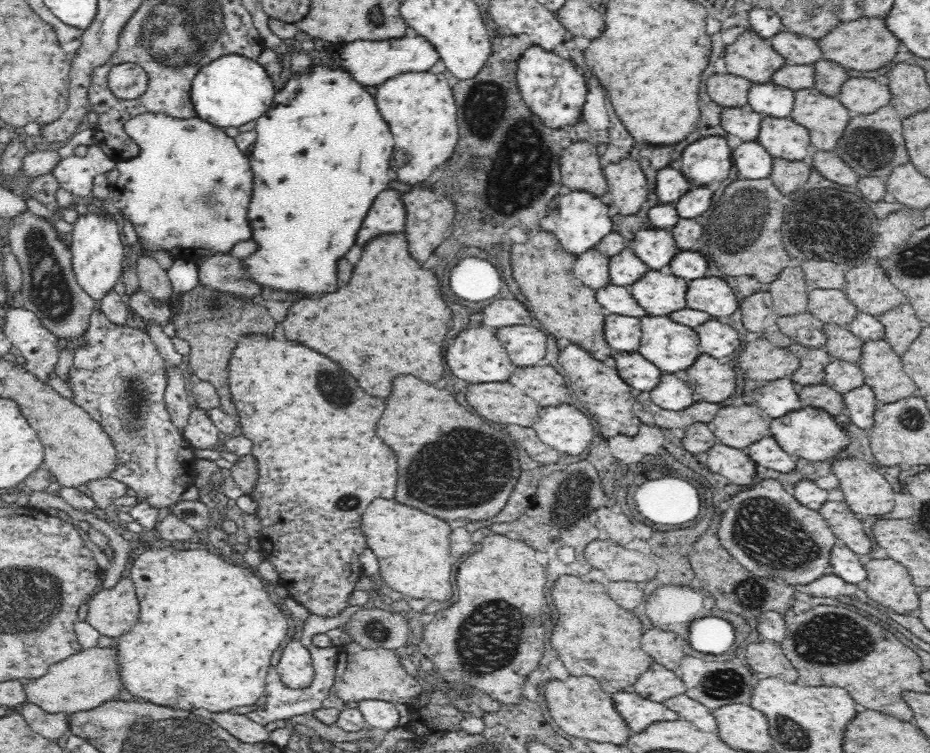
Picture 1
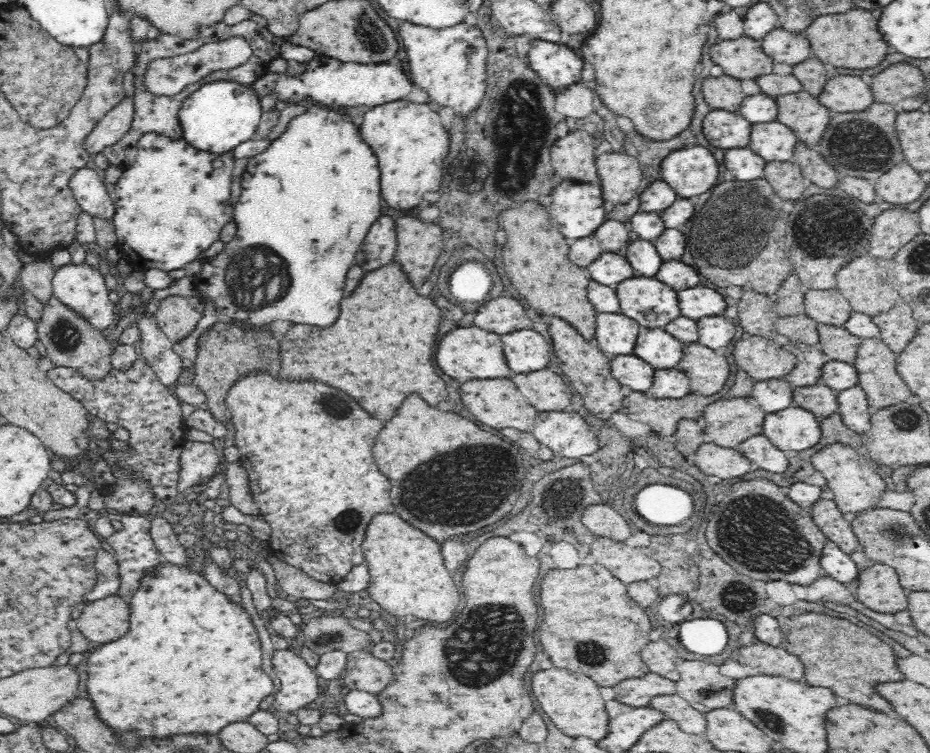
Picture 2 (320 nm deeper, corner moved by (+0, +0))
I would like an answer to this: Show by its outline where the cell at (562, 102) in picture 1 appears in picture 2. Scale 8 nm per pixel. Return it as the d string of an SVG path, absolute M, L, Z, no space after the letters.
M533 39L527 57L531 70L552 91L580 82L582 60L568 44Z

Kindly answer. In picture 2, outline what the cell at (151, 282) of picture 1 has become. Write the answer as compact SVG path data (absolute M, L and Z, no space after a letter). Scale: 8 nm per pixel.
M170 294L158 300L158 310L153 313L153 319L167 338L174 342L183 339L194 330L202 313L203 304L200 296Z

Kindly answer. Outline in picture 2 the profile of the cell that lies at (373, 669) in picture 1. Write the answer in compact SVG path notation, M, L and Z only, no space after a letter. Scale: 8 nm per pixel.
M369 650L347 653L347 663L342 677L350 690L378 694L394 682L393 666L374 656Z

